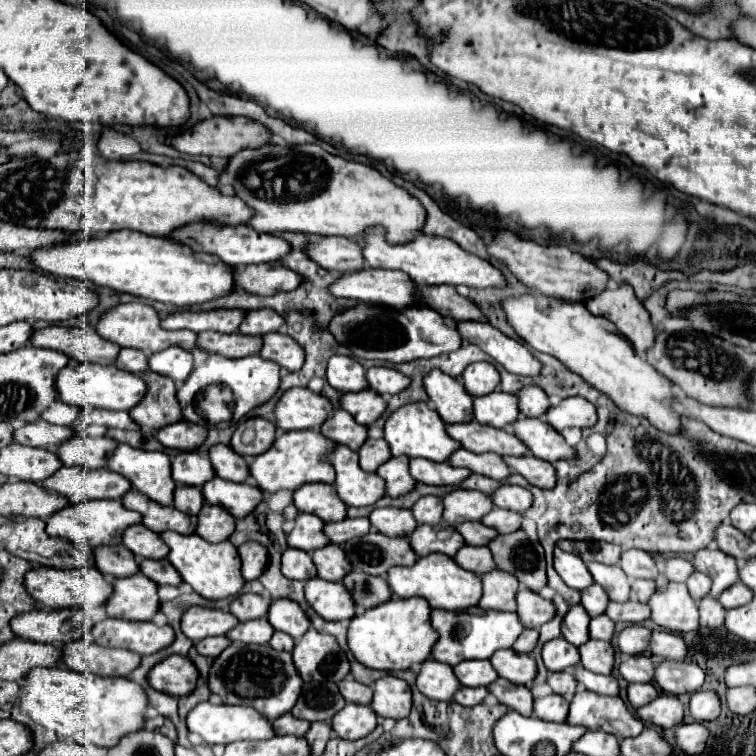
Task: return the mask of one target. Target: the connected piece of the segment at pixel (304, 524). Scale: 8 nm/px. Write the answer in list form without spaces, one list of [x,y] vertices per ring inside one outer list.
[[[300,512],[296,516],[294,530],[288,534],[288,546],[312,552],[326,544],[330,544],[330,538],[324,534],[324,522],[314,514]]]

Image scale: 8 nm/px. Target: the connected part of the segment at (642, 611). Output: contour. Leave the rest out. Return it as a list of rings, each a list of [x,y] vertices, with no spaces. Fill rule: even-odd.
[[[630,580],[630,602],[628,604],[616,604],[610,602],[606,616],[612,618],[614,622],[626,622],[626,624],[640,624],[644,620],[650,618],[650,606],[642,604],[638,600],[633,600],[631,597],[631,584],[634,580]]]

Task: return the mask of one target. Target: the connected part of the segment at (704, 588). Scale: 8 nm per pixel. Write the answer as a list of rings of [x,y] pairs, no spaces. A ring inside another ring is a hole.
[[[694,572],[688,582],[686,582],[688,590],[690,590],[690,596],[700,602],[708,592],[710,592],[710,586],[712,586],[712,580],[708,580],[708,576],[704,576],[702,572]]]

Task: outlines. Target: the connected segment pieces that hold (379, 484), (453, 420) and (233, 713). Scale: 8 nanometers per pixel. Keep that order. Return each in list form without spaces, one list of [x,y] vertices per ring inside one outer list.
[[[336,446],[328,460],[336,468],[336,492],[346,506],[372,506],[386,496],[384,478],[364,472],[358,464],[358,454],[348,446]]]
[[[430,372],[424,378],[426,392],[436,404],[436,412],[446,424],[460,424],[474,420],[474,398],[464,390],[462,382],[444,376],[444,372]]]
[[[200,702],[186,718],[188,730],[196,732],[204,738],[206,744],[230,744],[236,740],[268,740],[274,736],[272,722],[264,718],[260,712],[248,706],[226,706],[226,704],[212,704],[212,702]]]

